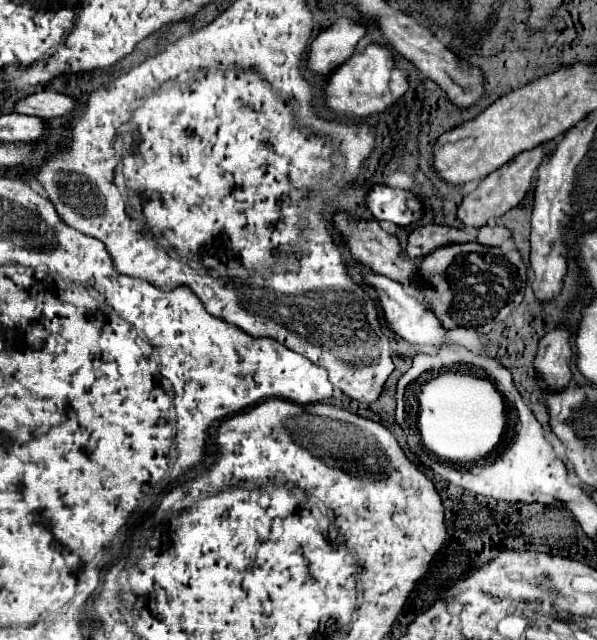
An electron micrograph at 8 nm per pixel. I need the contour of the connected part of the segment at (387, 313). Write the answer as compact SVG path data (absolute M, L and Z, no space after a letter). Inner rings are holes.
M366 273L364 275L364 283L370 285L376 295L378 295L378 307L382 309L382 315L384 315L384 321L386 321L386 327L402 337L404 341L408 343L414 343L414 345L442 345L442 343L448 343L448 337L446 337L446 329L442 329L440 321L432 315L432 311L426 309L426 305L422 301L418 301L410 291L404 289L404 285L398 285L398 281L392 281L388 277L382 277L378 273Z

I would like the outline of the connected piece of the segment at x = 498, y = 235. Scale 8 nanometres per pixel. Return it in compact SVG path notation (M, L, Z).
M486 225L486 227L482 227L478 231L478 243L482 243L482 245L494 245L496 247L508 237L510 237L510 231L504 229L504 227L490 227L490 225Z

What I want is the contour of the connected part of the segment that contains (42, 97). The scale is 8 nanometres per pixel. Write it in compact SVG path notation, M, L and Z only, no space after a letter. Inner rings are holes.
M40 91L16 103L16 111L24 115L36 115L42 119L54 119L72 113L78 107L78 99L56 91Z

